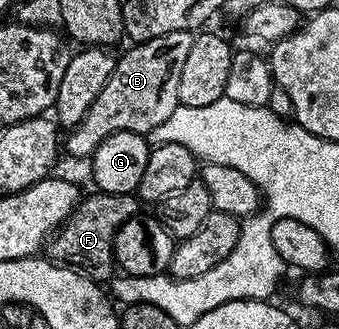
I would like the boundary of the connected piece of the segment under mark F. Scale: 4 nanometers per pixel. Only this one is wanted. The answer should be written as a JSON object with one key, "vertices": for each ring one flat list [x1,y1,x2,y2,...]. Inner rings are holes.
{"vertices":[[93,193,81,200,48,243,48,255,55,264,65,265,102,285,115,274,114,238,124,221,139,214,140,203,133,194]]}

